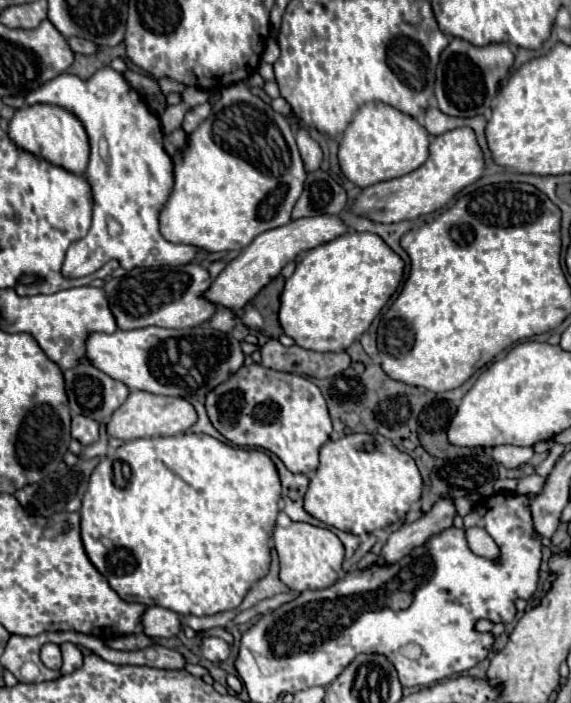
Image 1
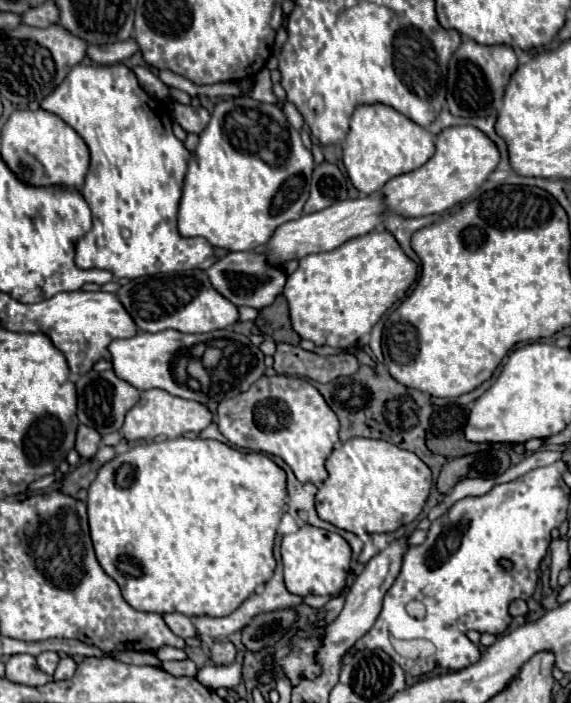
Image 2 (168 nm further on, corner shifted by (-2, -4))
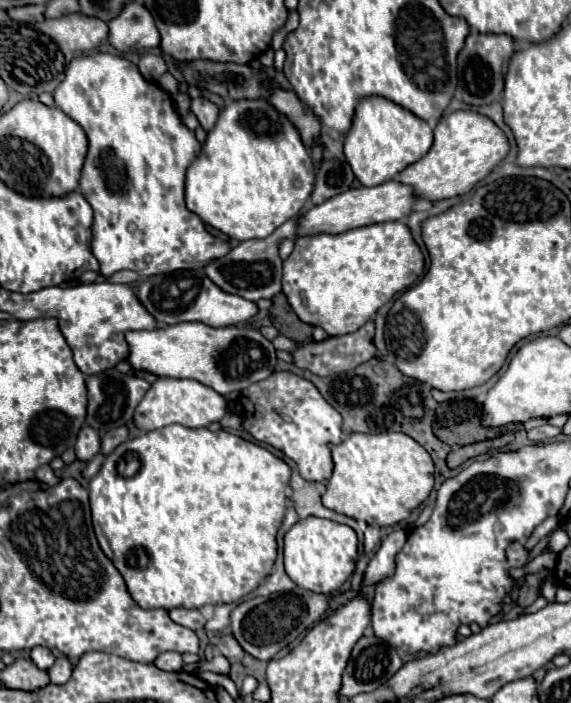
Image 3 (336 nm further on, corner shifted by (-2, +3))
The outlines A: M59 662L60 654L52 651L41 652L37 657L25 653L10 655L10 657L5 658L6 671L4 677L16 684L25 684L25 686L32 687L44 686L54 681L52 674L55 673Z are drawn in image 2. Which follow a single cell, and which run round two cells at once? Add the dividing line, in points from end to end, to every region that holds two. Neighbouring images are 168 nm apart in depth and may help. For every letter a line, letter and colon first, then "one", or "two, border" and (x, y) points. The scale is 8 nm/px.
A: two, border (36, 657), (36, 664), (43, 671), (51, 675)

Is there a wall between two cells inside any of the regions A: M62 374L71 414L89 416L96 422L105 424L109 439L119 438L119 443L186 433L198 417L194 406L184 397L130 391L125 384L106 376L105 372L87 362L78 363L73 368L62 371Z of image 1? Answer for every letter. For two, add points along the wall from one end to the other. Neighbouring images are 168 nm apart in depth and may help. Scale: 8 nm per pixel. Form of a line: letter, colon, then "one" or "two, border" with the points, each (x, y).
A: two, border (130, 391), (126, 398), (112, 412), (105, 424)

